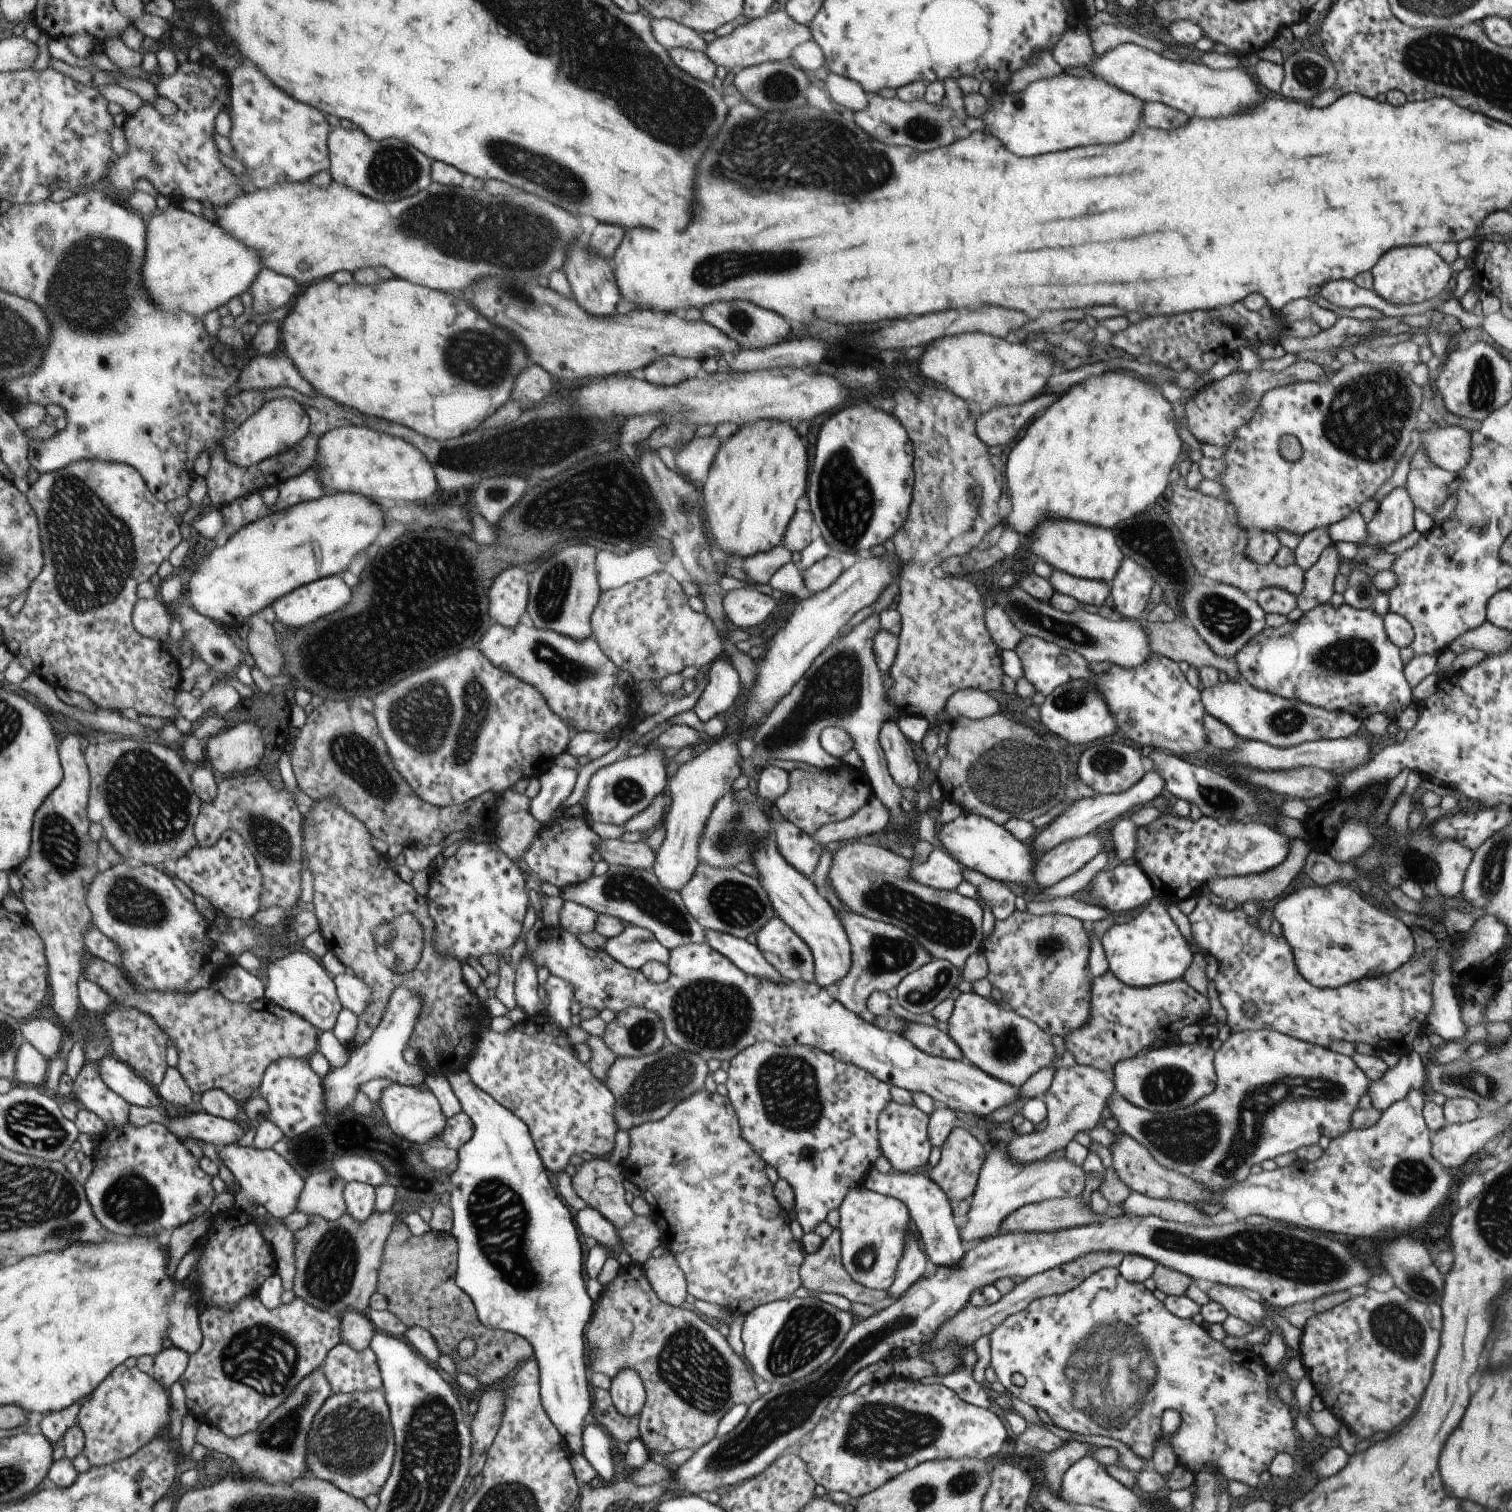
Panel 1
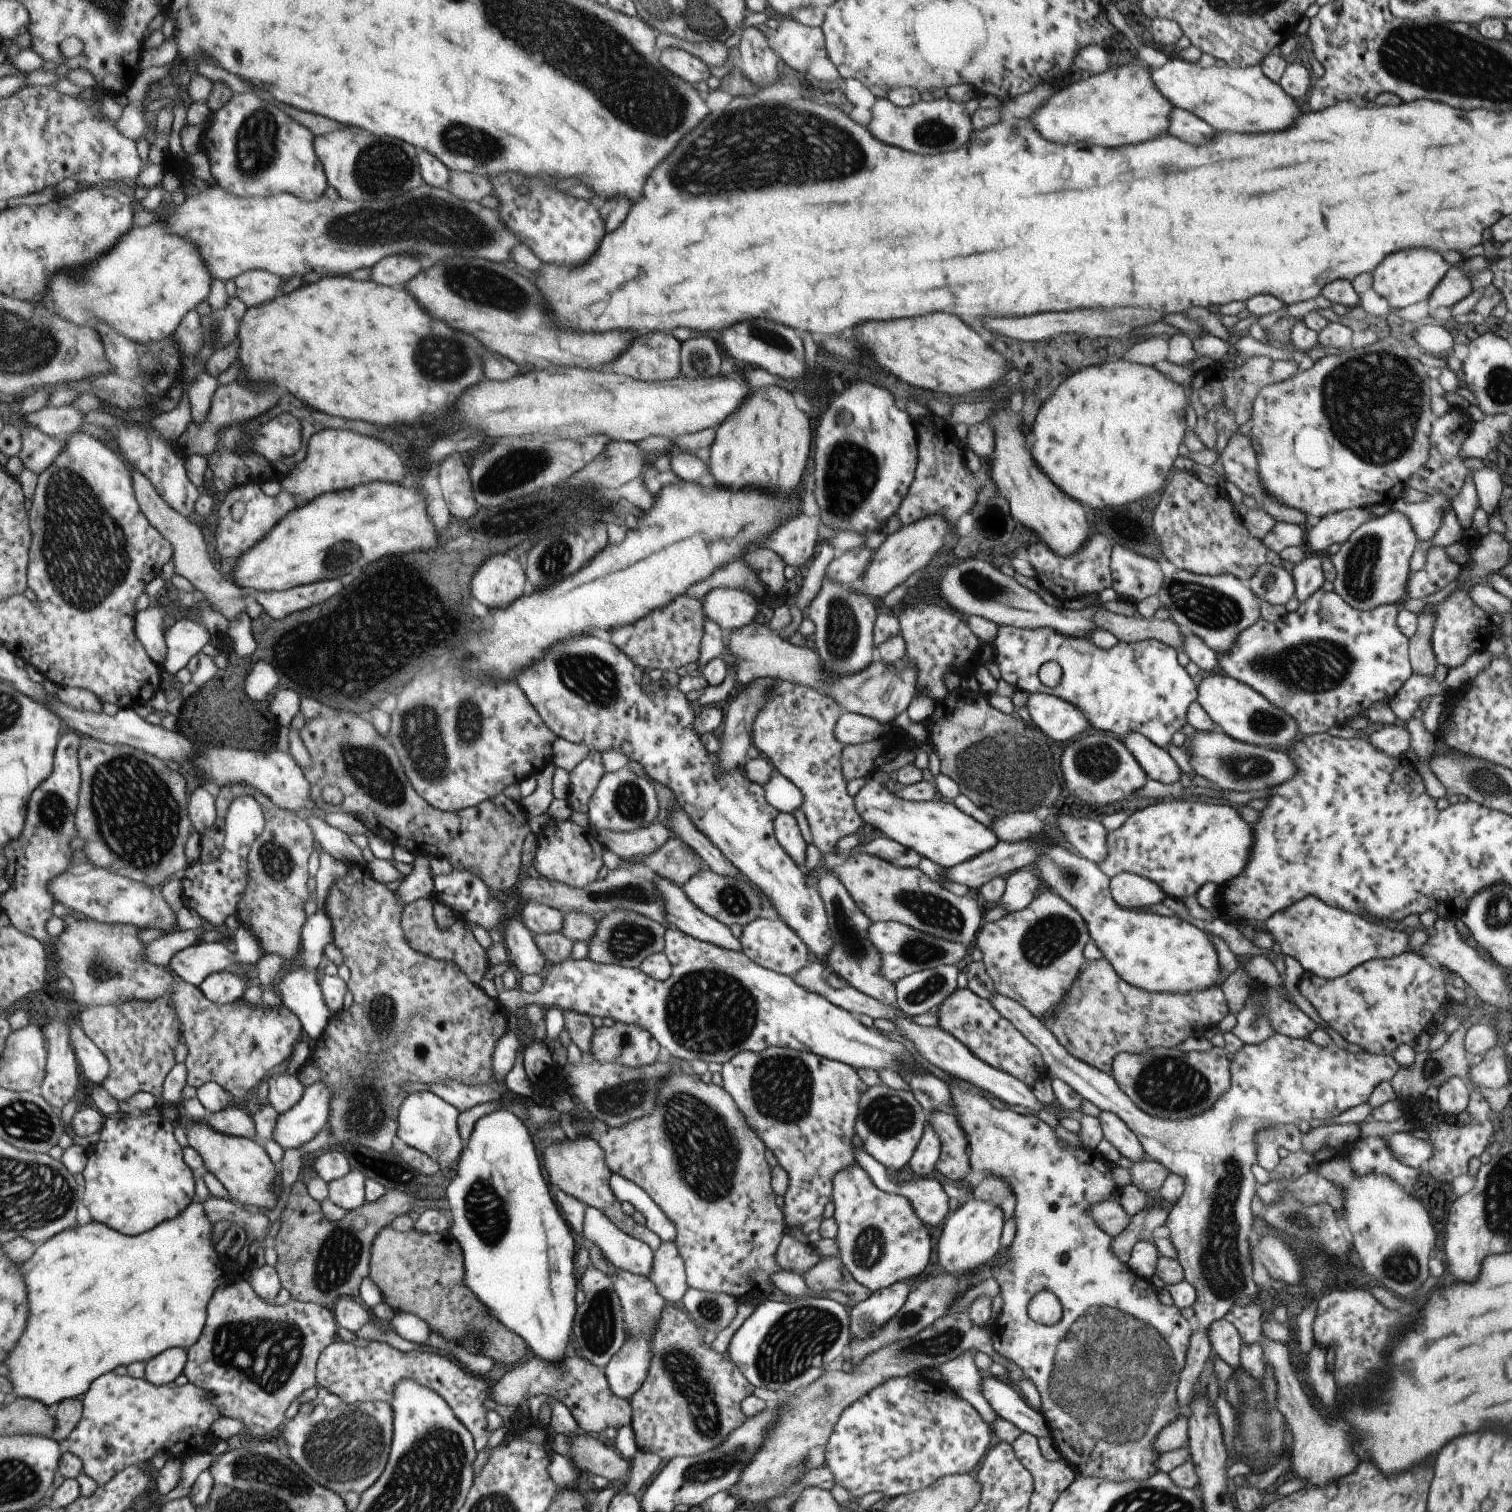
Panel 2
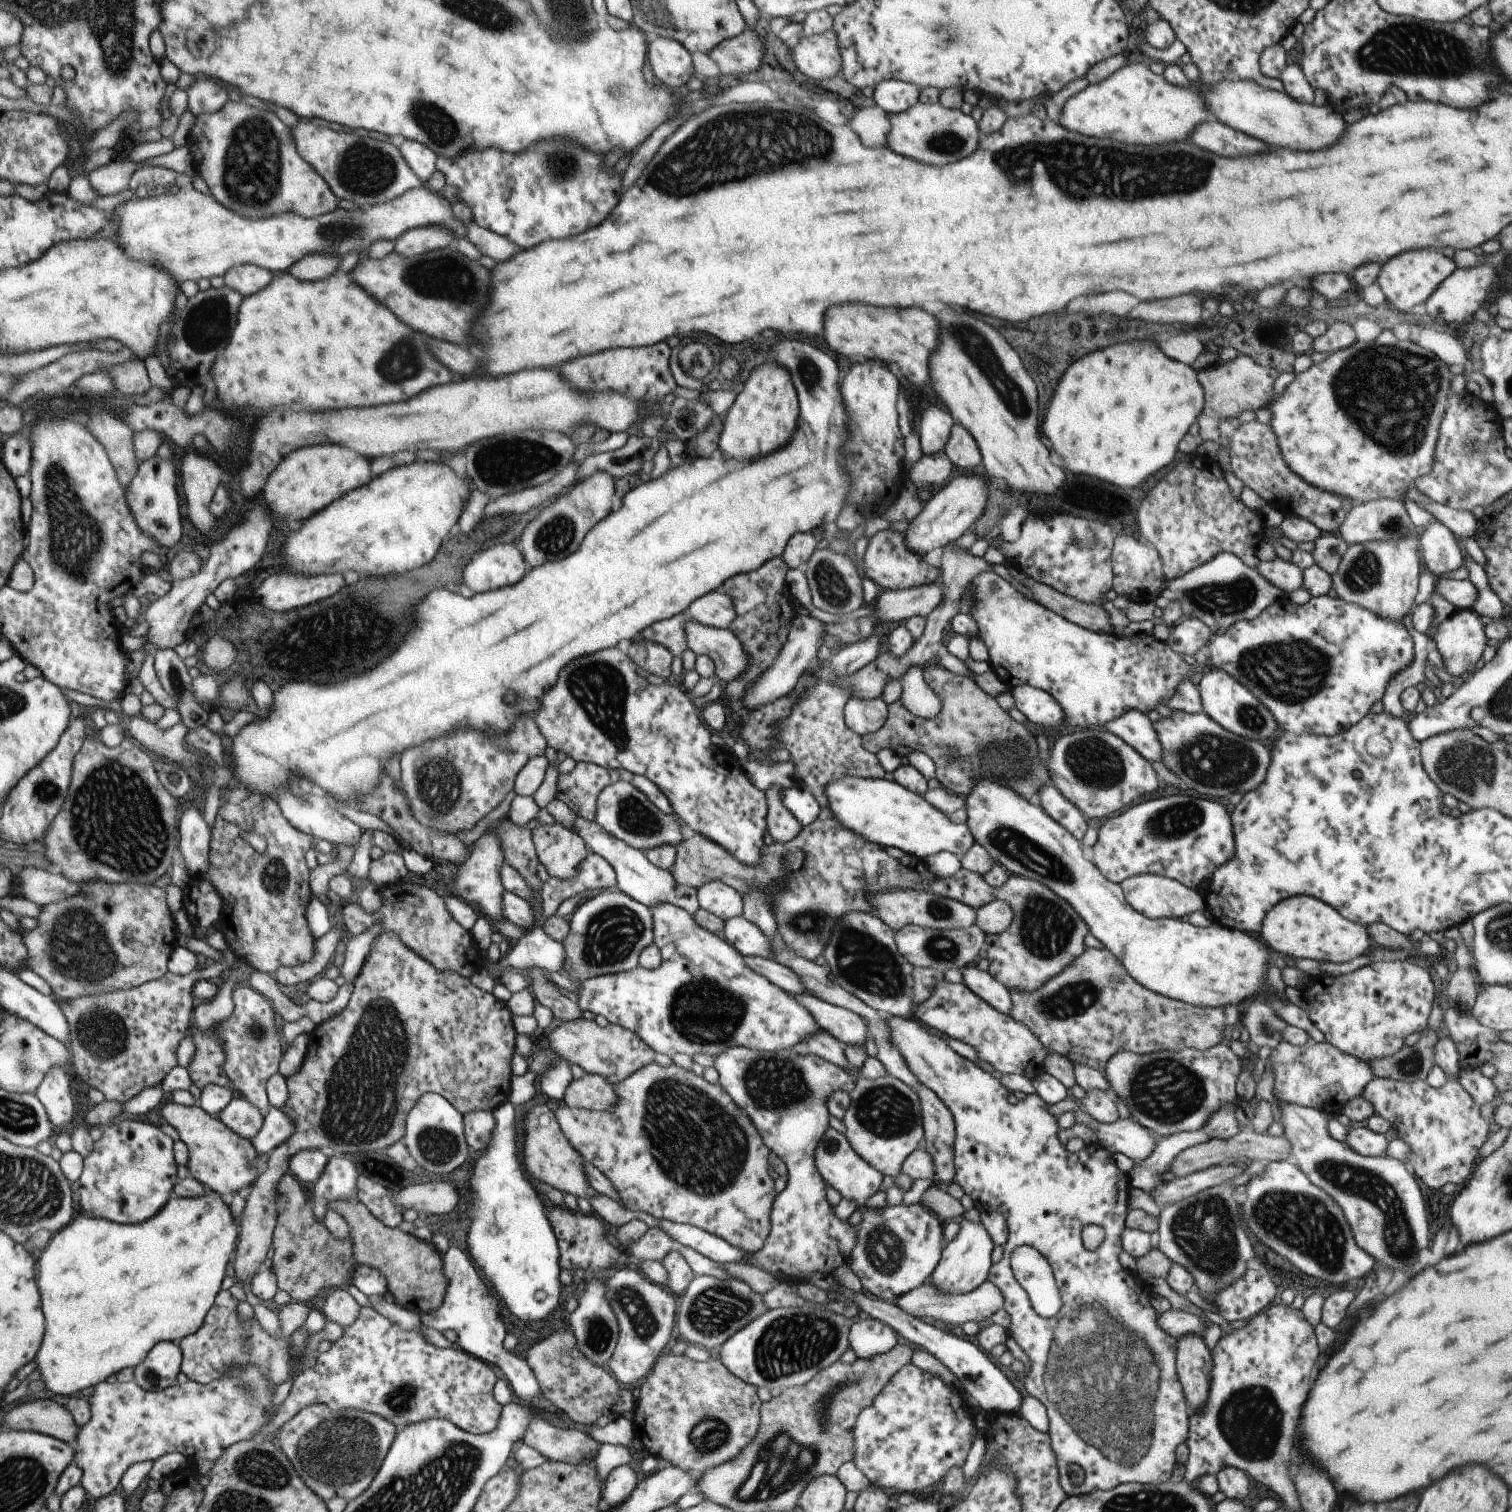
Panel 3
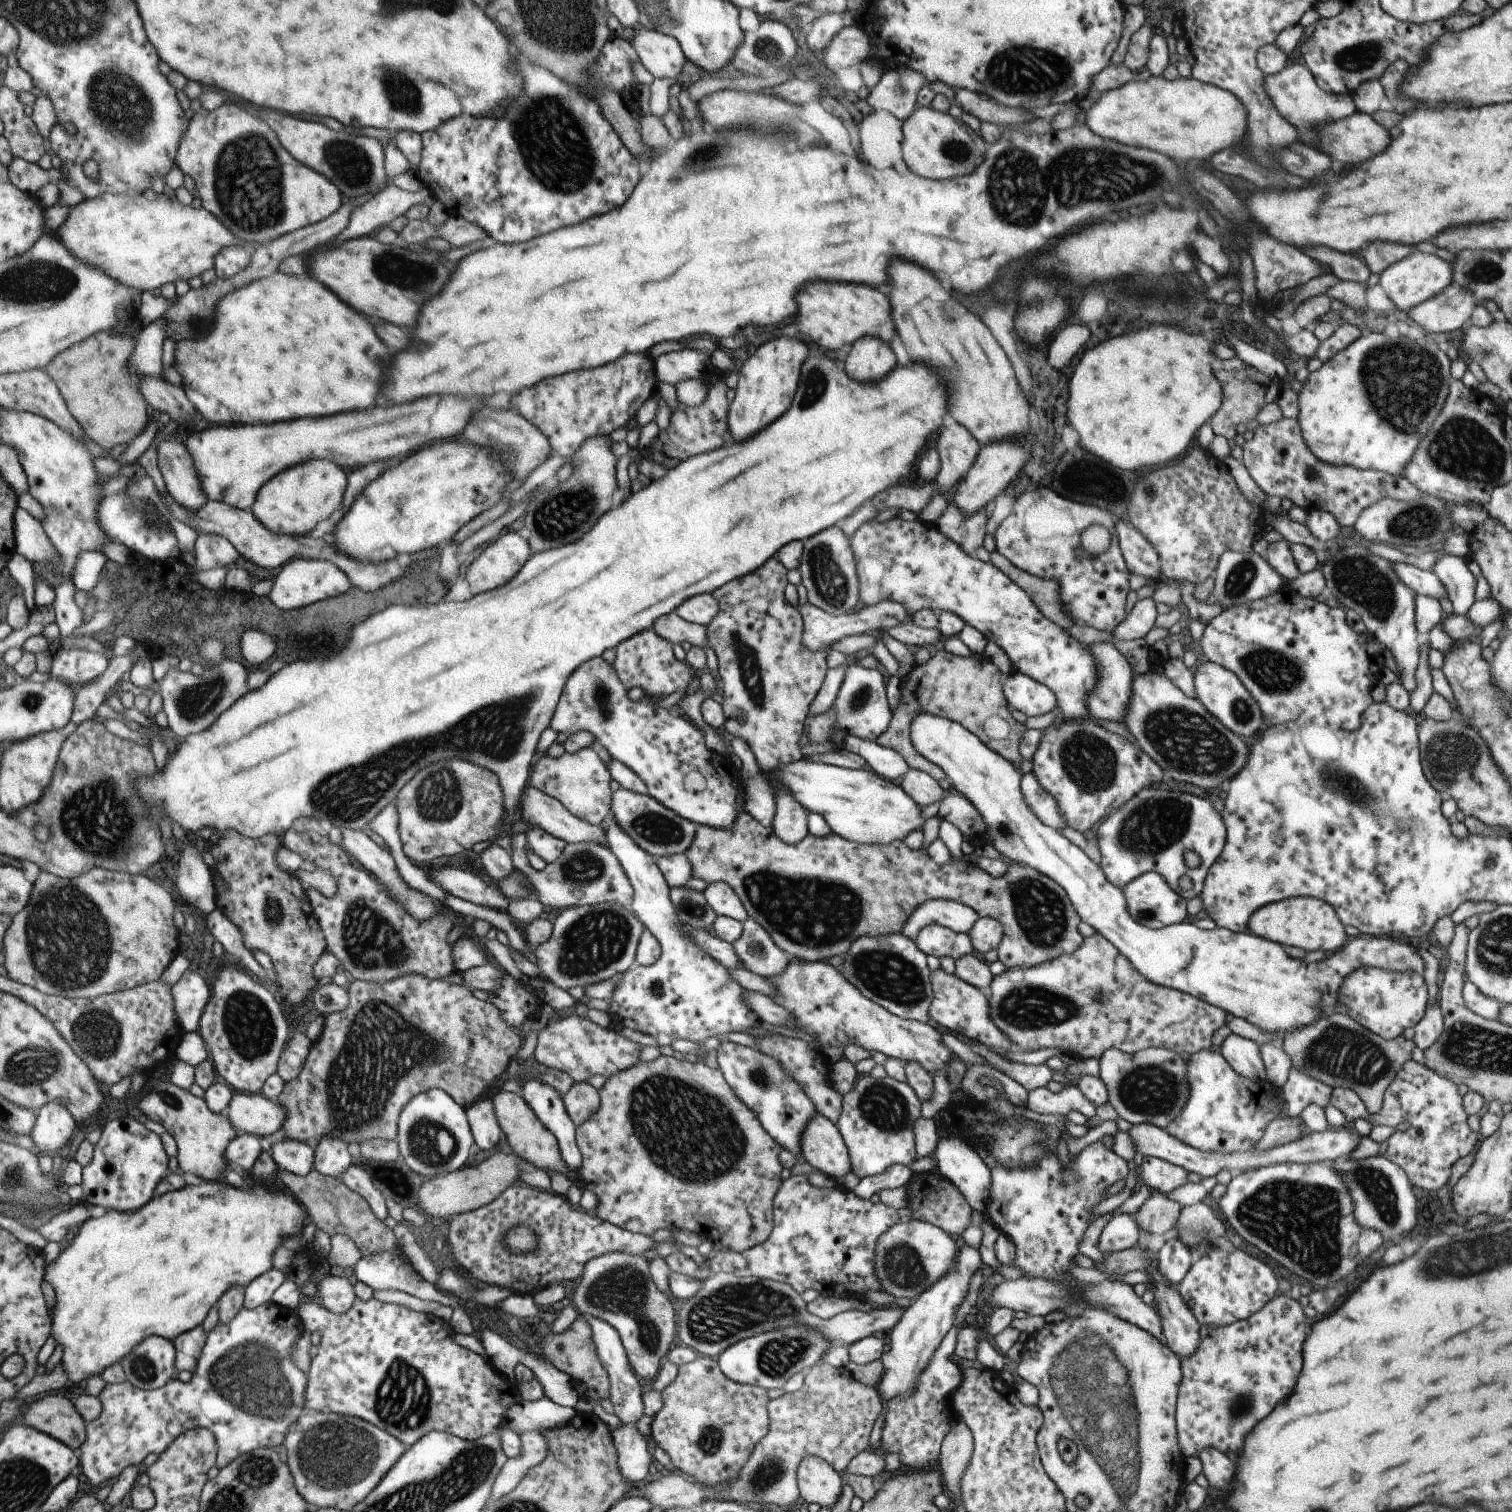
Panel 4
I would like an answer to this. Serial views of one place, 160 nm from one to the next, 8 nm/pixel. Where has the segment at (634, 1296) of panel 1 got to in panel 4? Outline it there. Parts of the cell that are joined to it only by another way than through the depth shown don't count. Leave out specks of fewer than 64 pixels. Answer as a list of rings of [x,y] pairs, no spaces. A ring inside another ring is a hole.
[[[698,1355],[691,1362],[678,1366],[674,1380],[661,1391],[661,1396],[663,1408],[652,1416],[650,1424],[650,1437],[656,1452],[663,1460],[669,1461],[673,1469],[707,1487],[716,1487],[733,1479],[770,1427],[767,1412],[770,1399],[766,1390],[757,1385],[742,1385],[729,1380],[719,1370],[714,1357]]]

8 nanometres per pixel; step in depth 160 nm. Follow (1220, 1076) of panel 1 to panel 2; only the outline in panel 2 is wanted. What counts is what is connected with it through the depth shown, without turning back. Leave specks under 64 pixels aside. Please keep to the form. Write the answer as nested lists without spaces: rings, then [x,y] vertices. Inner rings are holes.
[[[993,992],[993,996],[988,1000],[989,1004],[997,1010],[1000,1016],[1009,1020],[1014,1028],[1027,1038],[1027,1041],[1039,1052],[1046,1068],[1047,1076],[1050,1079],[1058,1079],[1067,1084],[1080,1098],[1095,1105],[1101,1112],[1111,1112],[1117,1117],[1137,1138],[1143,1152],[1148,1159],[1155,1160],[1163,1164],[1171,1174],[1177,1174],[1183,1178],[1183,1191],[1175,1206],[1167,1214],[1165,1226],[1169,1231],[1169,1239],[1177,1258],[1175,1261],[1182,1269],[1184,1281],[1193,1288],[1195,1301],[1191,1308],[1193,1316],[1191,1324],[1193,1330],[1189,1340],[1188,1352],[1176,1385],[1175,1404],[1182,1413],[1189,1402],[1193,1400],[1195,1390],[1201,1388],[1199,1377],[1207,1372],[1209,1359],[1213,1354],[1207,1340],[1207,1328],[1211,1321],[1223,1319],[1225,1313],[1233,1305],[1242,1306],[1251,1298],[1260,1294],[1253,1283],[1250,1263],[1250,1242],[1253,1236],[1252,1215],[1249,1210],[1251,1196],[1255,1193],[1256,1182],[1251,1173],[1251,1164],[1255,1163],[1254,1134],[1260,1128],[1272,1124],[1293,1123],[1297,1125],[1297,1120],[1309,1122],[1313,1118],[1317,1120],[1329,1120],[1339,1113],[1363,1104],[1369,1098],[1371,1091],[1380,1082],[1390,1082],[1393,1075],[1400,1066],[1391,1055],[1371,1055],[1367,1053],[1353,1054],[1338,1048],[1334,1043],[1321,1047],[1313,1044],[1308,1039],[1293,1039],[1287,1036],[1274,1033],[1267,1036],[1267,1040],[1261,1040],[1259,1044],[1244,1044],[1233,1052],[1233,1057],[1229,1060],[1230,1087],[1214,1103],[1205,1108],[1203,1112],[1183,1118],[1183,1120],[1159,1119],[1157,1116],[1145,1114],[1136,1108],[1131,1100],[1119,1090],[1115,1080],[1105,1072],[1089,1066],[1077,1060],[1064,1050],[1053,1037],[1053,1034],[1038,1020],[1021,1006],[1015,1004],[1011,998],[1001,996]]]

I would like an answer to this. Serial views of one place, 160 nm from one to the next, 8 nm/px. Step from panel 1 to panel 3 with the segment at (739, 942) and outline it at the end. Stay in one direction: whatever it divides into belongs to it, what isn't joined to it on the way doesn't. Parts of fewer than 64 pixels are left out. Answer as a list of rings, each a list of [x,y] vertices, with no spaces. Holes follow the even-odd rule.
[[[556,798],[549,801],[545,806],[545,810],[553,818],[555,823],[559,823],[567,830],[577,833],[577,836],[580,836],[584,840],[587,850],[600,856],[611,865],[616,876],[616,890],[623,892],[633,900],[639,901],[647,908],[657,903],[669,903],[682,908],[691,916],[699,908],[696,899],[696,889],[687,885],[677,884],[677,881],[669,871],[664,871],[653,866],[642,851],[611,836],[611,834],[605,832],[595,822],[577,816]]]

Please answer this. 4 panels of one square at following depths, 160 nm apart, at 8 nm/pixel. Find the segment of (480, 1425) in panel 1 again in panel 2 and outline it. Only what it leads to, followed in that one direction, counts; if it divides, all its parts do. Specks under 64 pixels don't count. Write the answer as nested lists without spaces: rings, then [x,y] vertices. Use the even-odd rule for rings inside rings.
[[[570,1353],[561,1360],[561,1364],[549,1364],[539,1358],[529,1358],[521,1366],[509,1370],[489,1390],[489,1398],[497,1405],[515,1406],[519,1409],[521,1402],[529,1396],[545,1394],[561,1402],[575,1424],[581,1428],[582,1433],[601,1434],[606,1428],[621,1428],[631,1424],[631,1408],[629,1401],[612,1395],[605,1380],[604,1374],[599,1372],[593,1364],[582,1357],[573,1356]]]

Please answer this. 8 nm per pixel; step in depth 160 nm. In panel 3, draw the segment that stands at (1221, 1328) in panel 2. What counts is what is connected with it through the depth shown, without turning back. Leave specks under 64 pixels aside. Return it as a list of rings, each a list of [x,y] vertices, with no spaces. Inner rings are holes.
[[[1172,1309],[1165,1310],[1164,1312],[1155,1311],[1154,1313],[1159,1328],[1174,1339],[1189,1333],[1199,1335],[1203,1339],[1203,1326],[1201,1320],[1195,1315]]]

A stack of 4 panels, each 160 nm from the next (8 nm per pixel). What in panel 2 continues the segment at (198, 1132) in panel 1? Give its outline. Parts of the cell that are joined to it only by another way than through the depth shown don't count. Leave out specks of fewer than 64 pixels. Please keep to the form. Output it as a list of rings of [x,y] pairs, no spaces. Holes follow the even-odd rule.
[[[231,1106],[221,1112],[211,1113],[206,1121],[211,1128],[227,1134],[227,1136],[238,1136],[249,1139],[256,1137],[256,1124],[254,1118],[243,1110]]]

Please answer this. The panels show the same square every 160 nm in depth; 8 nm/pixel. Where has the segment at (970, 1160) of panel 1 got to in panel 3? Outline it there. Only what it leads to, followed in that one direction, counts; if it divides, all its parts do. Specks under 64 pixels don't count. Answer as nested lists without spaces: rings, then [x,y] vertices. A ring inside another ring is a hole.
[[[917,1083],[913,1089],[918,1096],[923,1116],[922,1146],[930,1156],[933,1169],[932,1182],[947,1187],[954,1178],[952,1114],[941,1099],[924,1084]]]

